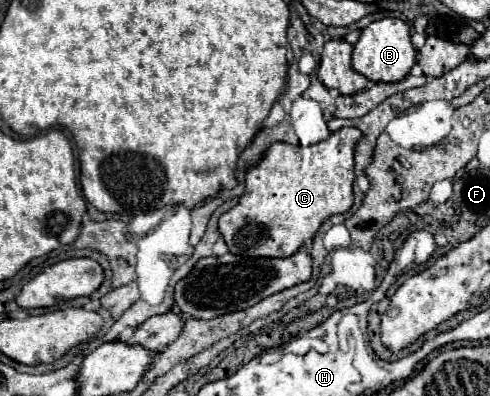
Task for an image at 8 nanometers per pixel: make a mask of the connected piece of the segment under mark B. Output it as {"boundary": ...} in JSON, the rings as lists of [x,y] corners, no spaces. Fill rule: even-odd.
{"boundary":[[[381,18],[361,30],[359,42],[353,46],[353,70],[373,82],[401,82],[415,64],[415,48],[411,44],[409,24],[399,18]]]}

